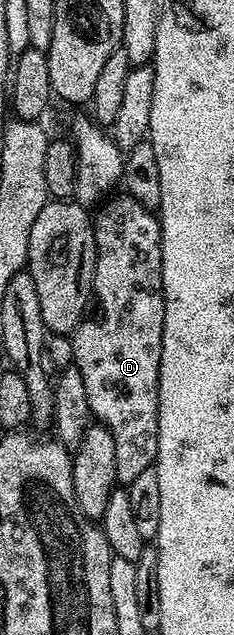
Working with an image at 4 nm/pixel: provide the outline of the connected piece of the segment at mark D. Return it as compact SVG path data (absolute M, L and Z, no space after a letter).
M112 195L95 210L92 222L92 234L96 240L96 266L92 269L92 292L94 305L100 308L97 317L89 316L81 321L75 333L71 334L74 364L82 371L82 383L86 383L86 399L90 403L93 418L108 428L114 435L114 463L116 464L116 480L127 487L134 483L142 471L153 468L158 455L158 419L160 418L160 360L162 359L162 327L164 326L164 288L162 287L162 243L160 242L160 218L153 210L138 203L138 199L127 195Z

